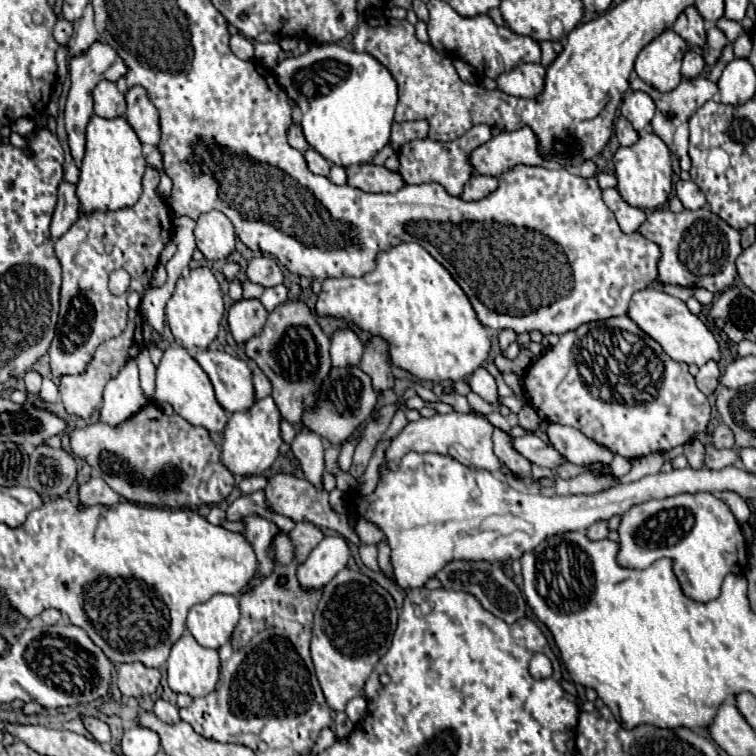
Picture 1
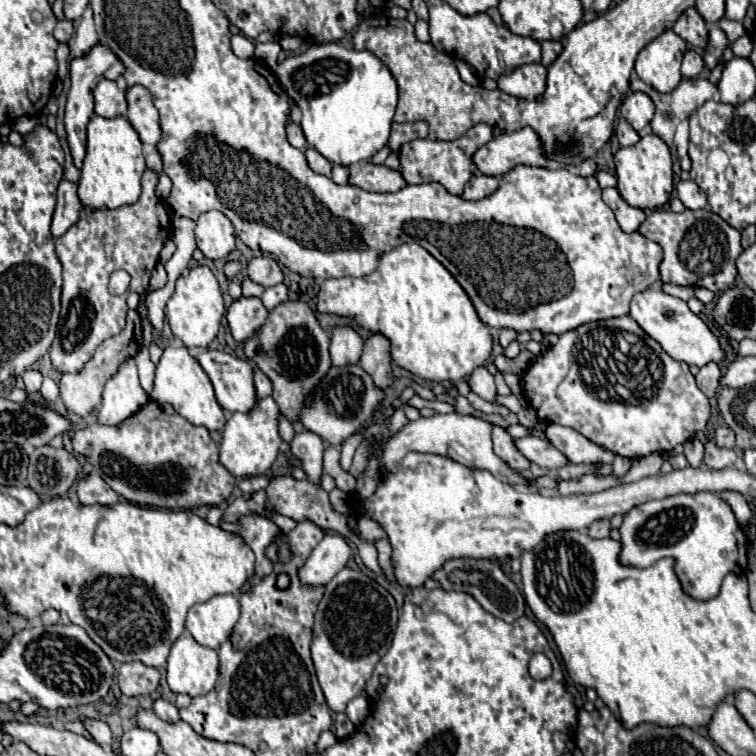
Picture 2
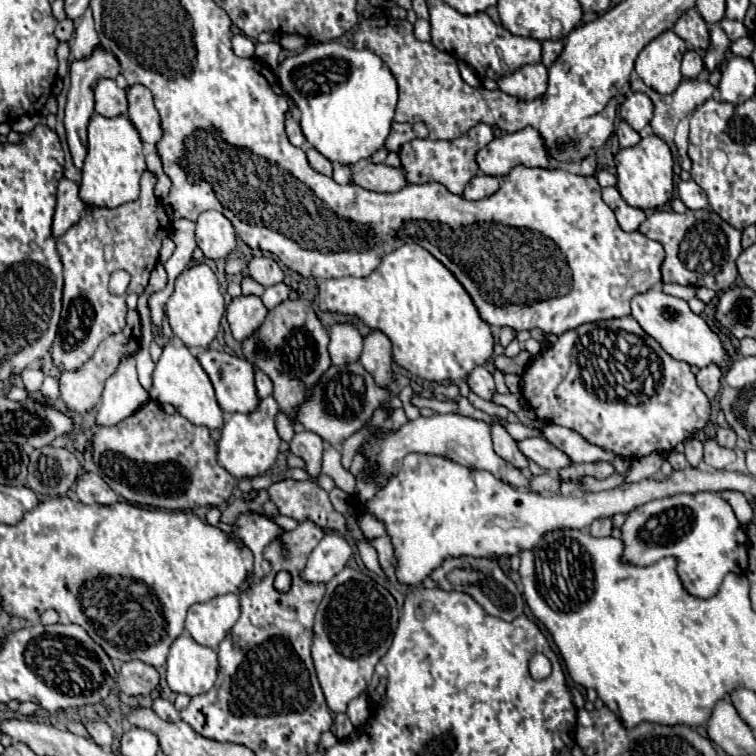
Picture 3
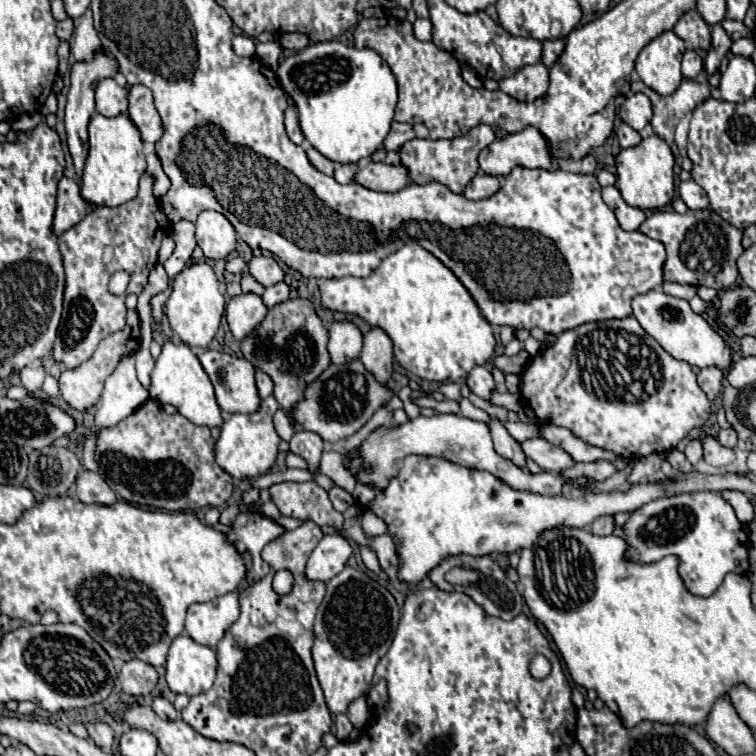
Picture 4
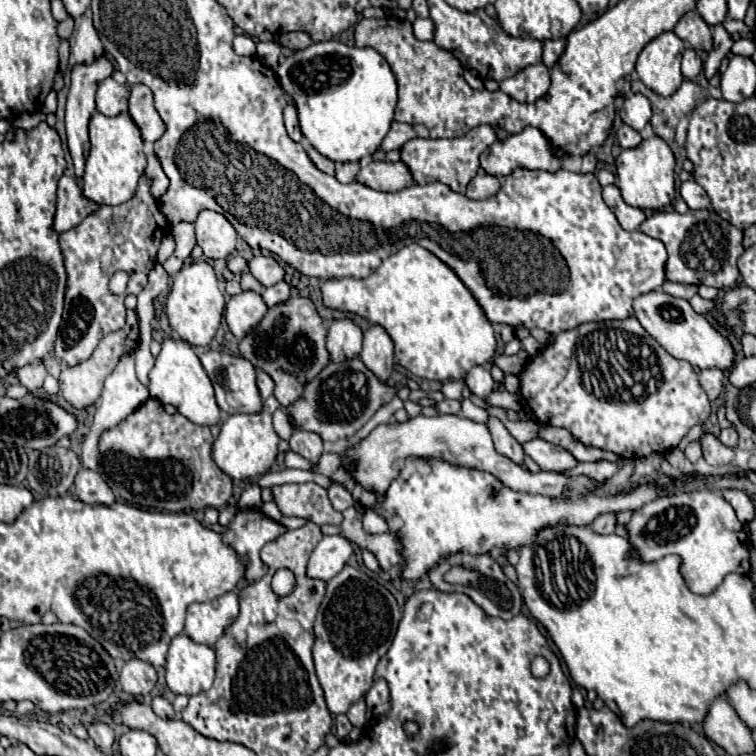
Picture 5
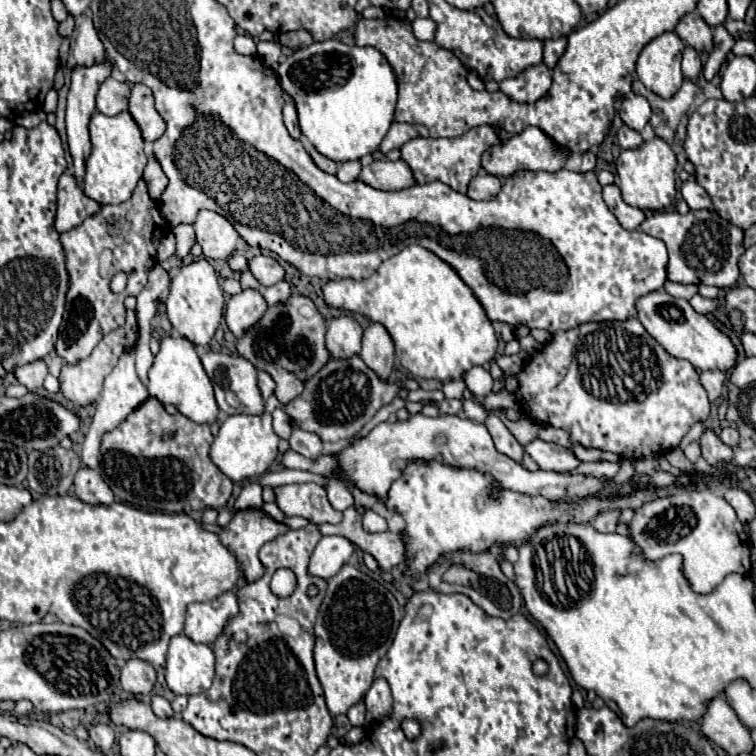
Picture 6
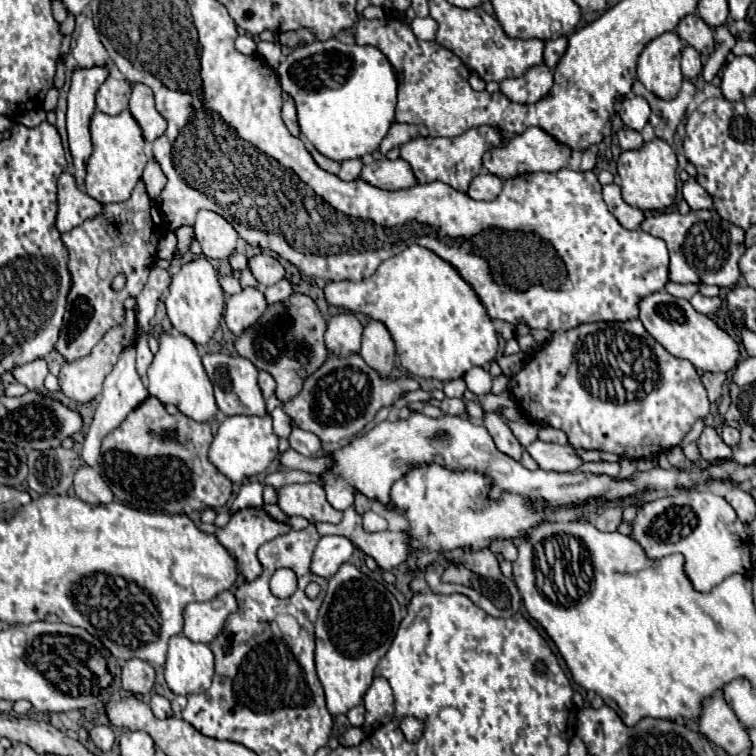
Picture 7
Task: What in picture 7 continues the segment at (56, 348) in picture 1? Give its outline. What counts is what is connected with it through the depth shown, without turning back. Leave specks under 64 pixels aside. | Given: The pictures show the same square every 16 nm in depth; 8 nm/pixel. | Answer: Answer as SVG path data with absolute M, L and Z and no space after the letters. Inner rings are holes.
M140 180L140 182L136 184L136 188L134 188L134 192L132 192L132 196L130 196L130 198L128 198L126 202L120 202L120 204L106 204L106 206L102 208L102 212L100 212L98 216L94 216L94 218L88 218L88 220L84 220L84 222L82 222L80 226L76 226L76 228L72 228L70 232L66 232L66 234L62 234L62 242L64 242L64 246L66 246L66 252L68 252L68 272L70 272L70 276L72 276L72 284L70 284L70 292L68 292L68 302L66 302L66 312L64 312L64 324L62 324L62 330L60 330L60 338L58 338L58 342L56 342L56 350L58 350L58 354L60 354L60 356L62 356L62 358L64 358L66 362L74 362L76 358L84 358L84 356L88 356L88 354L92 352L92 348L94 348L94 346L98 344L98 340L100 340L100 338L102 338L102 336L104 336L104 334L106 334L108 330L112 330L112 328L116 328L116 326L122 326L122 324L124 324L124 300L126 300L126 298L130 296L130 290L128 290L128 286L130 286L130 288L134 288L134 282L136 282L136 278L138 278L138 288L142 288L142 284L144 284L144 280L148 278L148 272L150 272L150 268L152 268L152 266L154 266L154 262L156 262L156 248L158 248L158 242L160 242L160 238L162 238L162 236L166 234L166 226L168 226L168 224L166 224L166 220L164 220L164 216L160 214L160 210L158 210L158 206L156 206L156 202L154 202L154 200L152 200L152 198L148 196L148 192L146 192L146 184L144 184L144 182ZM118 272L124 272L124 274L128 276L128 282L130 282L130 284L128 284L128 286L126 286L126 288L124 288L122 292L114 292L114 290L110 288L110 282L112 282L112 278L114 278L114 276L116 276Z

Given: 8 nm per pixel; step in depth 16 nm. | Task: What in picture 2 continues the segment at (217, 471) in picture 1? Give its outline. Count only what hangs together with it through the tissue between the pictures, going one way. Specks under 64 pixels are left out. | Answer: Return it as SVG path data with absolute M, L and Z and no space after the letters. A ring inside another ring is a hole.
M150 400L142 406L134 416L126 418L118 426L92 424L72 432L72 450L74 454L88 458L94 466L94 472L122 498L140 506L156 506L156 508L186 508L196 510L206 504L224 504L234 488L234 476L220 464L218 446L212 442L210 434L202 426L192 426L178 414L164 414L162 408Z

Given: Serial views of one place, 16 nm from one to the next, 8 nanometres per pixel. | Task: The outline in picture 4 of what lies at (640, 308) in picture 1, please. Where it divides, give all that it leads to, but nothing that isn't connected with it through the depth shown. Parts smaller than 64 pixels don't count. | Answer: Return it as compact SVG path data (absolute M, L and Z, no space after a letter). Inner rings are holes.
M654 288L652 292L640 294L632 300L632 316L640 322L640 326L656 338L656 342L676 360L684 360L692 366L706 368L706 366L718 366L728 368L730 366L730 350L726 348L724 340L708 326L708 322L694 314L686 300L674 298L664 294L660 288Z

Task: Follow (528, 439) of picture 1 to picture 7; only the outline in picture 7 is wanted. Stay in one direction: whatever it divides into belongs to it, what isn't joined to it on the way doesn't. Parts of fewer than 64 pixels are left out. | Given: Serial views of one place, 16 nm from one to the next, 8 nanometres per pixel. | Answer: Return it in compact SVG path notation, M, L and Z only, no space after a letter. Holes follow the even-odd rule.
M534 440L530 446L526 446L526 452L538 462L542 470L572 472L582 464L582 460L572 452L572 448L564 448L560 444L548 444L542 440Z

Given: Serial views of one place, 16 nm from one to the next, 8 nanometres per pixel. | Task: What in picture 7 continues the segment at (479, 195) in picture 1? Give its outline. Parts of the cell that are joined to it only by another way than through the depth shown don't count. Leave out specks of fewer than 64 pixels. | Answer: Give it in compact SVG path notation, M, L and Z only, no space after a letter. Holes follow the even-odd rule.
M480 172L468 188L468 196L474 200L494 200L500 194L502 188L502 180L498 176L492 176L488 172Z

